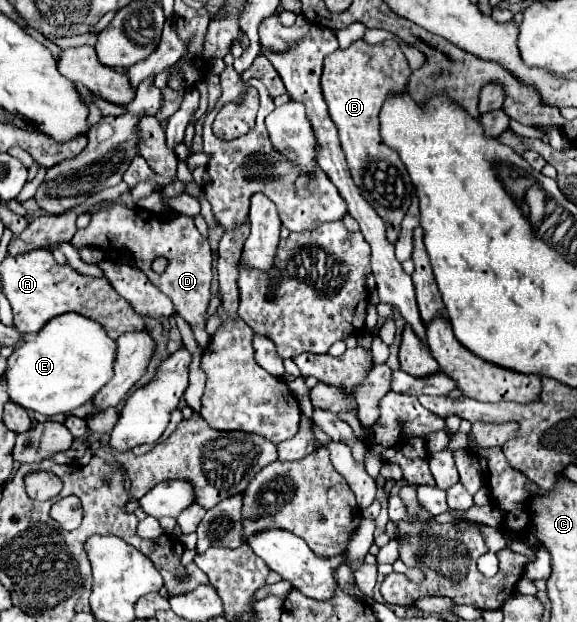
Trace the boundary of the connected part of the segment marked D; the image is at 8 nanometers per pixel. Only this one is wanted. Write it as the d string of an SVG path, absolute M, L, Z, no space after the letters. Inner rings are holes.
M112 203L98 211L92 211L90 225L86 229L76 231L76 235L72 237L72 245L76 249L84 245L108 249L108 243L116 249L128 249L136 259L138 269L144 269L148 279L174 301L176 313L184 317L194 329L202 329L206 325L206 311L212 285L212 251L208 241L198 233L192 217L178 215L174 219L164 219L146 209L128 209L124 205ZM156 257L164 257L168 261L164 273L152 271L150 265Z

